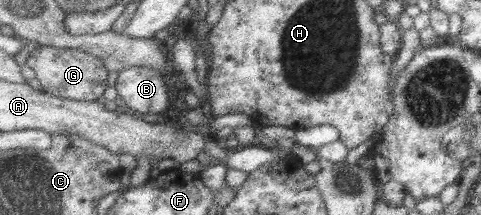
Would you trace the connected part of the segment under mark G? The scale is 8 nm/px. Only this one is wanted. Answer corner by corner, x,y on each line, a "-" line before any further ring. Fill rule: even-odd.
38,46
29,54
27,63
36,72
36,78
45,93
71,100
97,102
107,90
109,68
101,58
80,48

